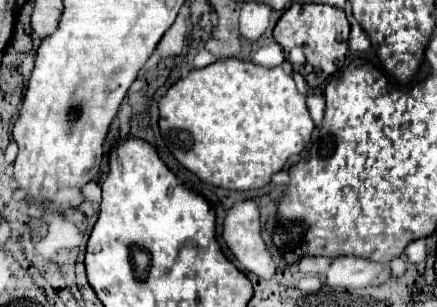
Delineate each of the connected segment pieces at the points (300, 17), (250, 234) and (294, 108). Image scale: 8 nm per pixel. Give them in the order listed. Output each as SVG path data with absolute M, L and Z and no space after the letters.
M294 2L282 14L282 18L274 28L274 40L282 46L286 58L294 46L302 48L306 62L298 66L298 72L310 86L320 86L342 68L348 52L348 34L350 34L350 24L346 20L344 10L334 8L330 4L312 4L312 2L306 4Z
M252 200L234 204L224 220L224 242L248 272L268 280L276 274L274 258L262 240L260 210Z
M236 58L218 60L218 62L214 62L214 64L210 64L210 66L202 68L202 70L192 70L186 78L182 78L174 86L170 86L166 96L162 96L162 100L160 100L160 132L162 132L162 138L164 138L166 146L174 154L174 158L184 168L194 172L200 180L204 180L208 184L214 184L214 186L220 186L220 188L228 188L228 190L256 190L256 188L264 188L272 180L272 176L284 168L284 164L286 164L286 160L290 156L296 156L296 154L300 154L306 148L306 144L310 142L312 130L314 130L314 122L310 118L310 112L308 112L308 106L306 106L306 98L304 98L304 94L300 94L296 90L296 84L294 84L292 76L286 74L282 70L282 66L264 68L264 66L256 66L252 62L236 60Z

